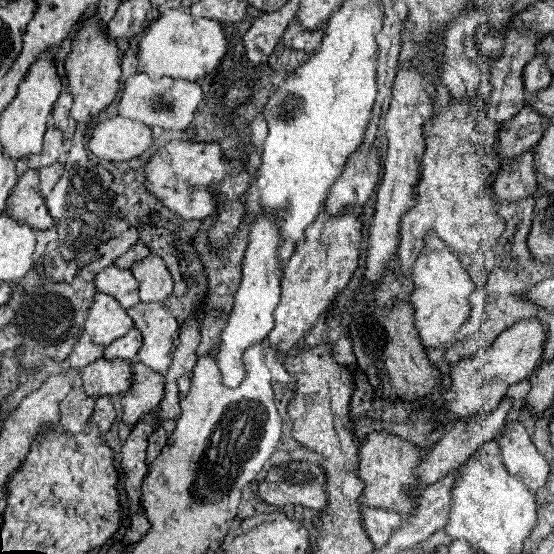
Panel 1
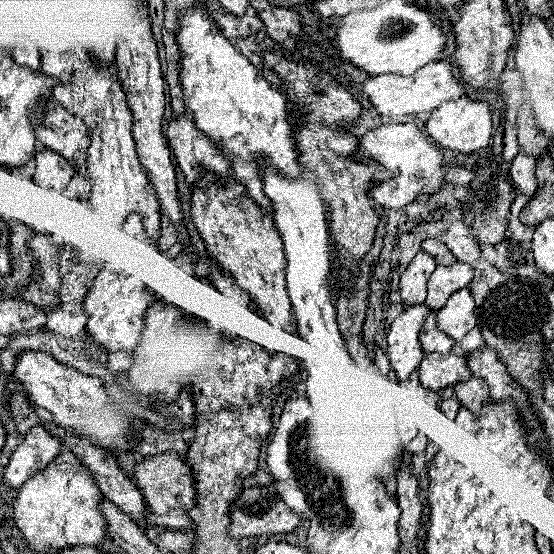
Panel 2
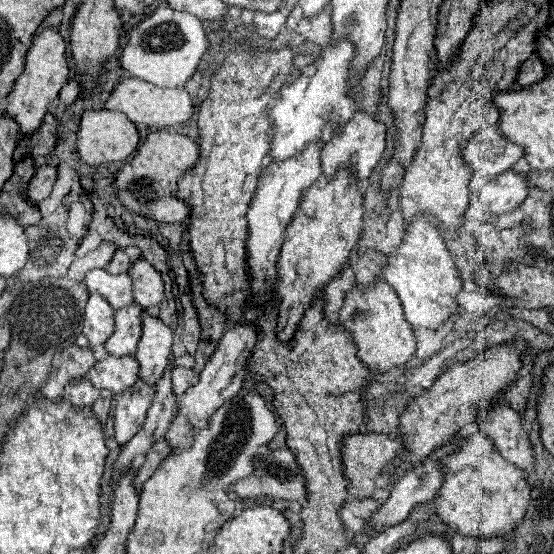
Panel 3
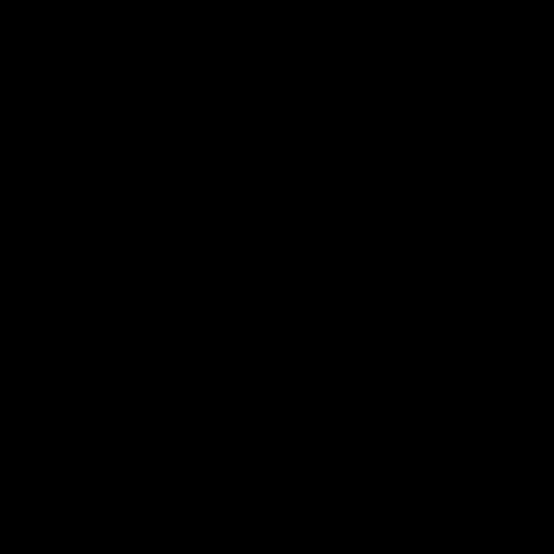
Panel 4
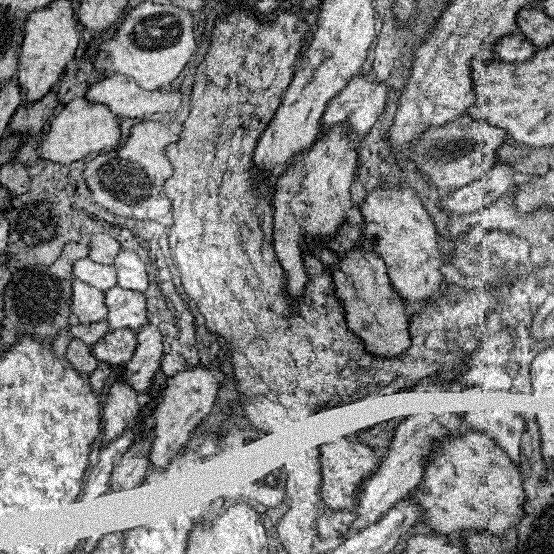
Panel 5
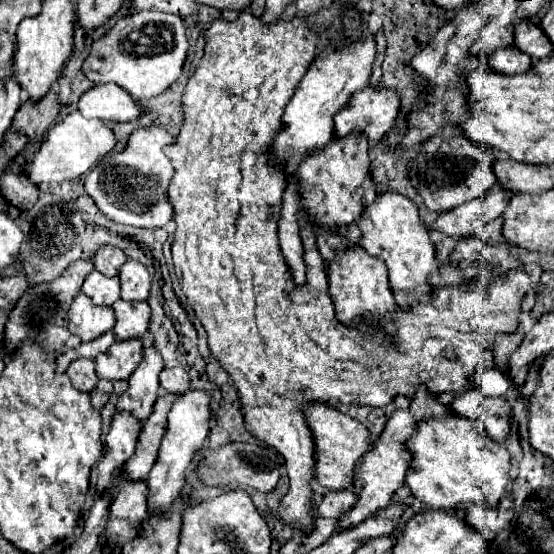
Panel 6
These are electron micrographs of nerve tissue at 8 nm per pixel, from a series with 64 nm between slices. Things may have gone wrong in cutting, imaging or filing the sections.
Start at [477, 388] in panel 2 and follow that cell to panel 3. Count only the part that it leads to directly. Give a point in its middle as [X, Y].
[82, 394]

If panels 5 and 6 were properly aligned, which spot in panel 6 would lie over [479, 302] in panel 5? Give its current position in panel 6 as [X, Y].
[477, 314]

